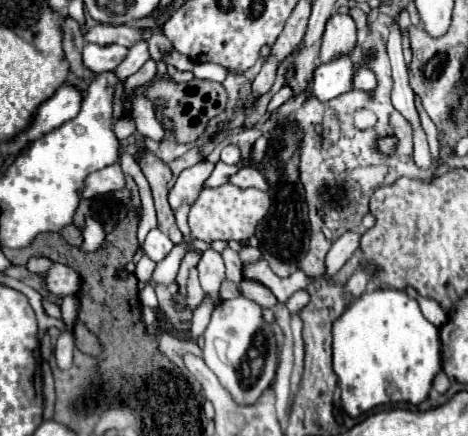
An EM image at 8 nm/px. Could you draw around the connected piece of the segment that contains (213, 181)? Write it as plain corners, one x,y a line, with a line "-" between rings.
218,161
216,167
214,167
214,171
212,171
212,175
206,179
204,187
220,187
220,185
224,185
226,179
228,179
230,175
234,175
238,169
240,169
238,165
226,165
226,163

